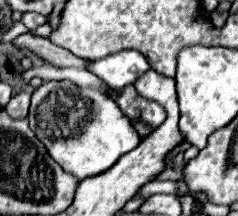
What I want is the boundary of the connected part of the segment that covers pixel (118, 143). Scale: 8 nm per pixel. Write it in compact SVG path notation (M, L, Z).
M50 80L36 88L28 120L48 154L78 180L108 170L122 154L140 144L138 132L112 98L92 88L80 88L68 80Z

